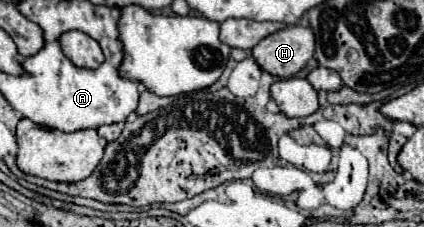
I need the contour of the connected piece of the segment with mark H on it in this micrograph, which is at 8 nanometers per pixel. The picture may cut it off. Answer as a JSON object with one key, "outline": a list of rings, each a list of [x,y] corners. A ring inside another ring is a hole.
{"outline":[[[295,24],[263,38],[251,54],[269,74],[291,78],[313,58],[313,52],[315,36],[311,28]]]}

